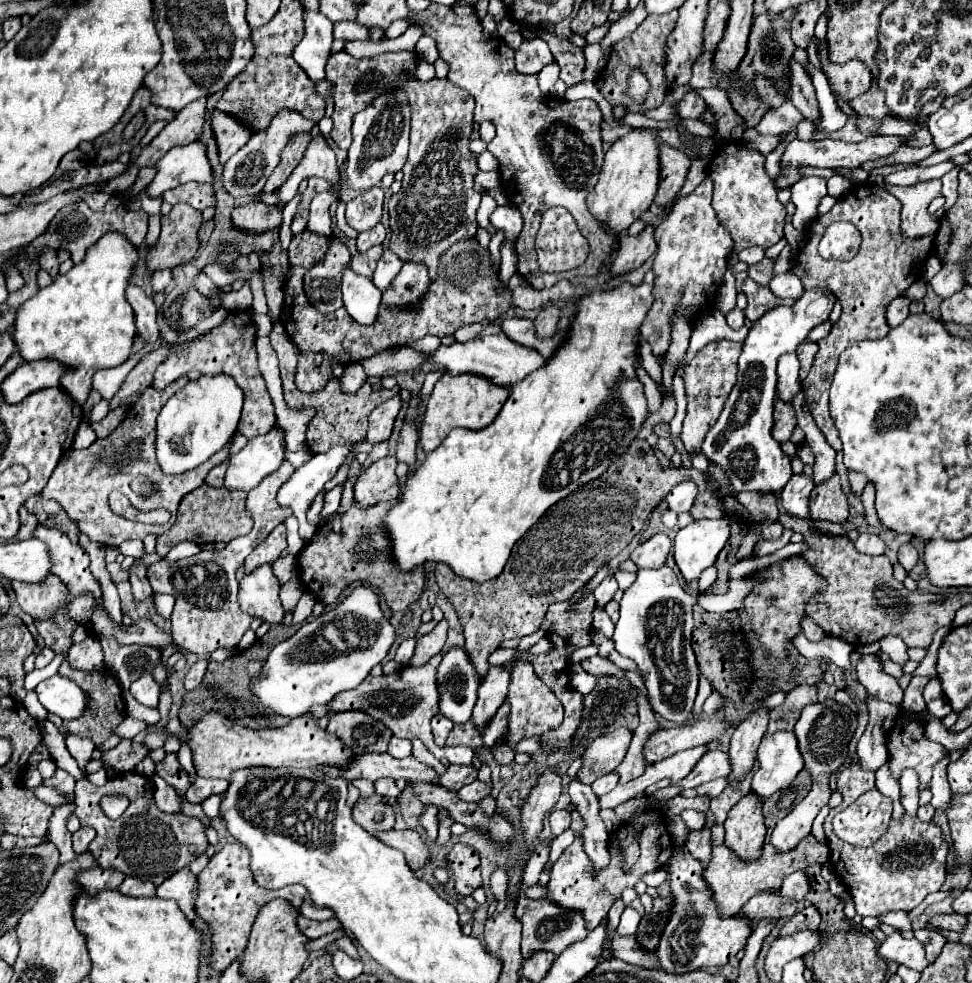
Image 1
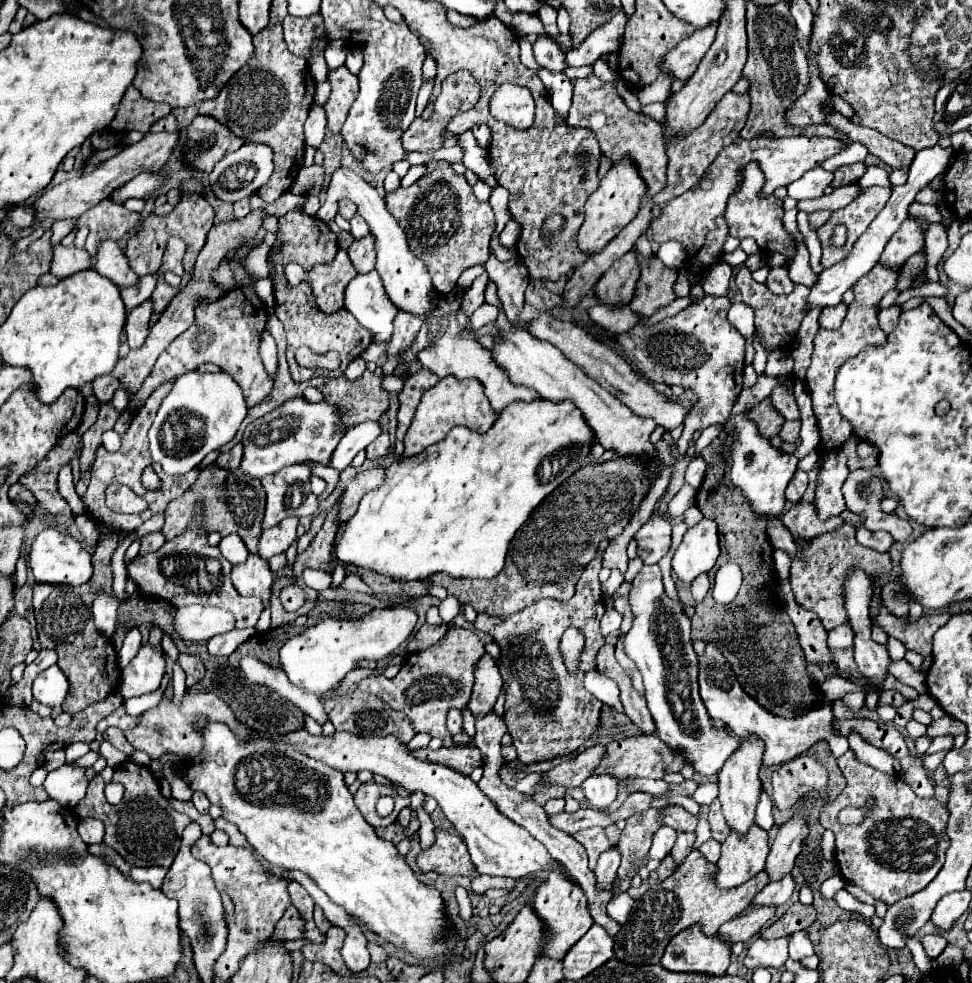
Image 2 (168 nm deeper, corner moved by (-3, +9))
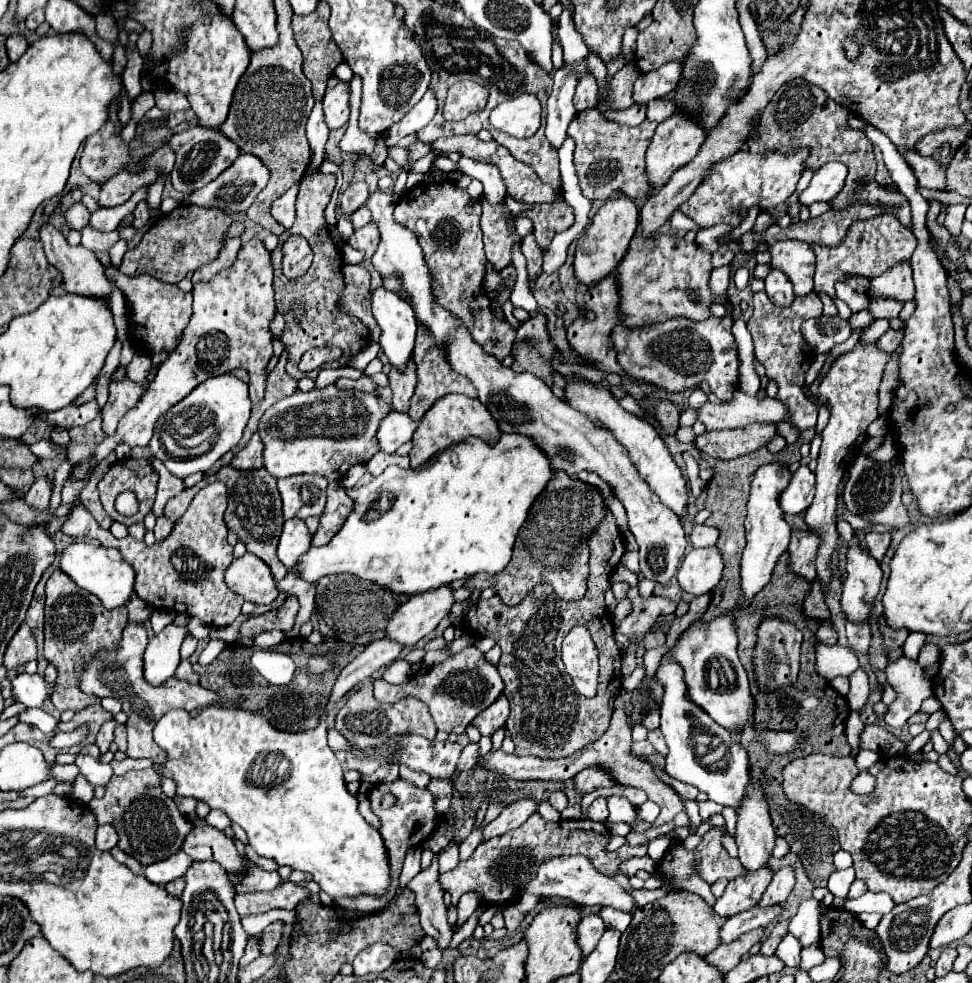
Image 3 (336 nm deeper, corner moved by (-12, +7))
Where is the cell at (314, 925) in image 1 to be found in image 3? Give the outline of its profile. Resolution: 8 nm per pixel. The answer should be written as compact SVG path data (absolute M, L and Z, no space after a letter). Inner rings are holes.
M274 922L270 924L262 934L260 934L260 940L262 940L262 954L272 954L276 952L280 940L282 940L282 928L284 922Z

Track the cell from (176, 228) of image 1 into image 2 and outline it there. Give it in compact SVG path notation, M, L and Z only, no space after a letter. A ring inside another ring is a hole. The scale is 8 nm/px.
M183 194L181 202L165 216L147 216L143 222L141 222L141 228L129 236L127 240L127 246L125 246L125 256L129 260L129 266L135 274L139 276L145 276L145 274L155 274L159 268L161 268L161 258L163 258L163 250L165 250L165 242L169 240L169 236L179 236L187 242L187 252L185 252L185 258L183 258L183 268L185 272L193 272L193 266L195 266L195 260L197 260L197 254L201 252L203 244L205 244L205 236L209 232L209 228L213 226L213 208L211 204L201 198L201 196L189 196L189 194Z

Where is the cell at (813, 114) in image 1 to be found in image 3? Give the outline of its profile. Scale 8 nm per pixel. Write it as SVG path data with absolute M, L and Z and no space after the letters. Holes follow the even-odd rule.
M906 150L904 158L908 164L912 164L912 172L918 180L918 186L932 188L932 190L944 190L946 188L946 176L944 170L938 166L934 156L920 156L916 150Z

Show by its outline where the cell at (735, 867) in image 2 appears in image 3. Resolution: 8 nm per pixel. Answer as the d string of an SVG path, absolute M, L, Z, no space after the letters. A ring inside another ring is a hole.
M766 864L760 872L744 872L740 880L730 880L722 898L716 900L714 910L722 916L734 916L736 912L748 910L750 906L758 904L762 898L762 892L772 880L772 870Z

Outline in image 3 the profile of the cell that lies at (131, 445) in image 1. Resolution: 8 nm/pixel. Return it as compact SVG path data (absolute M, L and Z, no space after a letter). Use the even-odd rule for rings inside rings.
M126 458L118 460L106 476L100 480L100 502L112 520L118 520L126 526L142 522L144 516L152 510L156 498L158 472L146 458ZM122 490L134 490L140 500L140 512L136 516L122 516L114 508L114 500Z

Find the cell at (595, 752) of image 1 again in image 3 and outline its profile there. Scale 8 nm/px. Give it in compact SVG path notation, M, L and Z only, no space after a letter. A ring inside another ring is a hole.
M526 796L522 800L516 800L512 802L510 806L506 806L502 810L502 814L492 820L486 828L484 828L484 840L488 838L494 838L494 836L500 836L512 828L518 828L522 822L526 822L532 814L536 812L536 800L534 796Z

